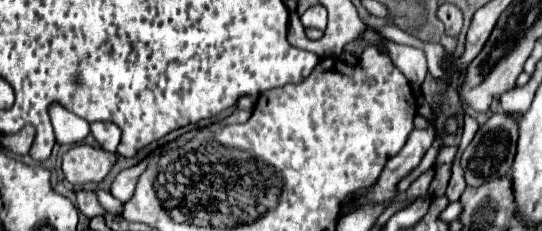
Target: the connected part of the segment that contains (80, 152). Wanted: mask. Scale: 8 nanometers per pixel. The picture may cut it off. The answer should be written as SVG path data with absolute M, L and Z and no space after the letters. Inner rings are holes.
M77 144L65 152L65 178L71 184L101 182L115 160L117 156L105 152L103 148Z

